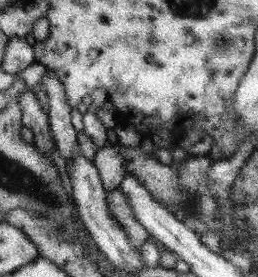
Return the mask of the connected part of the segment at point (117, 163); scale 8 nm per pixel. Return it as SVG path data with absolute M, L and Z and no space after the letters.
M108 146L99 149L95 154L93 163L96 165L100 179L107 191L119 187L128 174L124 169L124 157L115 147Z

